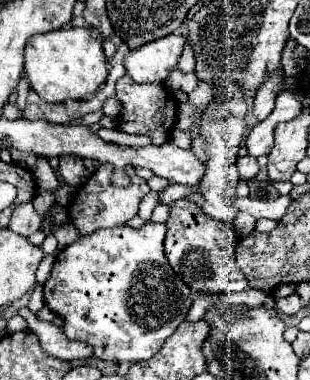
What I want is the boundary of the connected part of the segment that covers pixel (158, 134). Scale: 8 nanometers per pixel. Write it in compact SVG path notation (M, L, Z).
M123 76L117 80L117 98L121 100L123 108L119 112L117 128L125 134L143 134L151 138L151 144L161 146L169 140L173 122L175 122L175 110L177 100L171 94L169 88L165 88L165 82L153 82L153 84L137 84L129 76Z

